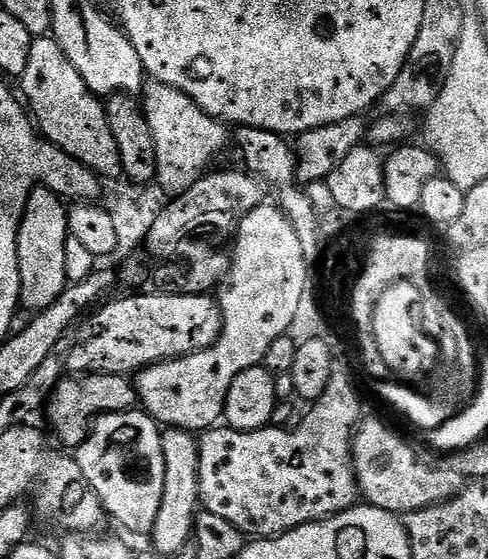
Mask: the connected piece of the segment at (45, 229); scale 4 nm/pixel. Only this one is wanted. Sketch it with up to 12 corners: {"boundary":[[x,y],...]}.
{"boundary":[[29,194],[17,233],[21,306],[51,308],[67,285],[66,203]]}

